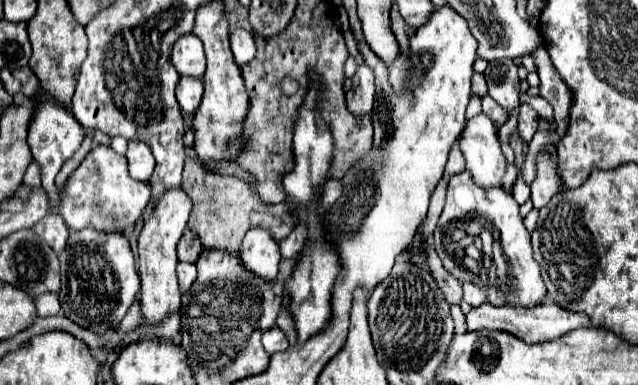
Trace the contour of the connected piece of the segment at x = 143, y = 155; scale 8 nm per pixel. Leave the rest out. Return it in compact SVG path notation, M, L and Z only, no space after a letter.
M130 141L126 159L128 159L130 177L136 179L136 181L148 183L148 179L154 171L154 155L152 155L150 147L142 141Z

